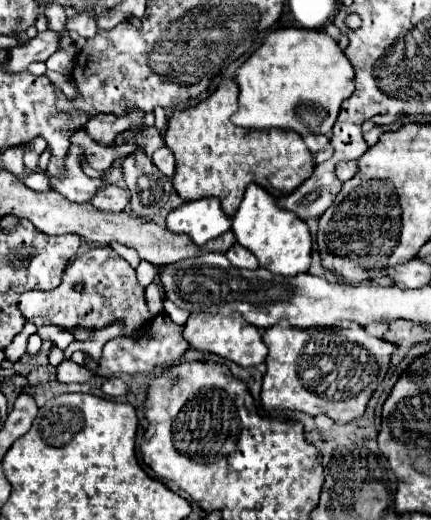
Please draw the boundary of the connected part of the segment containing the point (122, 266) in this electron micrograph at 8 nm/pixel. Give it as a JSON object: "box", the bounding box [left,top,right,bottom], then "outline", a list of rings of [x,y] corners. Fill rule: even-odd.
{"box":[17,247,153,337],"outline":[[[97,247],[79,255],[63,273],[61,285],[51,291],[29,291],[17,299],[19,311],[37,327],[59,325],[63,329],[87,327],[101,329],[113,321],[125,323],[123,335],[137,337],[149,325],[153,315],[145,303],[145,289],[135,277],[135,269],[119,257],[111,247]],[[73,279],[83,285],[81,291],[73,289]]]}

